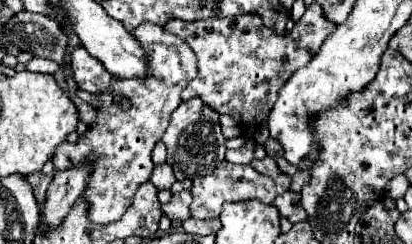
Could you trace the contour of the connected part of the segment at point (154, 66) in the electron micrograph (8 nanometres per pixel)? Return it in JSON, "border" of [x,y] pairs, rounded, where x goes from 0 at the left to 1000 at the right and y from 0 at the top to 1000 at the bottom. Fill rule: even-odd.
{"border":[[[352,94],[328,111],[318,143],[342,168],[352,217],[362,225],[362,291],[352,324],[269,324],[265,373],[274,389],[269,439],[231,439],[235,488],[211,520],[211,537],[187,570],[187,586],[148,586],[138,619],[129,619],[124,660],[133,676],[133,709],[158,701],[163,684],[197,676],[216,660],[226,684],[226,717],[197,791],[197,816],[216,832],[216,898],[240,922],[265,922],[284,906],[323,824],[323,799],[337,758],[362,742],[371,701],[367,619],[391,578],[400,545],[415,463],[439,422],[439,373],[459,348],[459,324],[478,307],[478,242],[464,193],[430,160],[430,143],[400,127],[391,102]],[[279,398],[299,398],[318,422],[303,455],[294,447],[294,414]]]}

